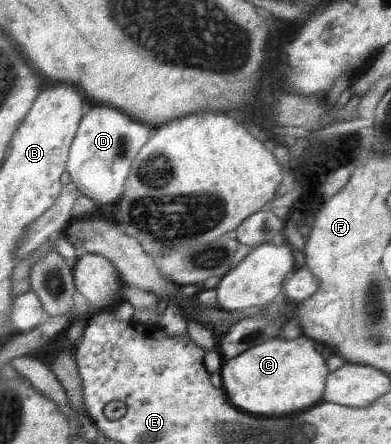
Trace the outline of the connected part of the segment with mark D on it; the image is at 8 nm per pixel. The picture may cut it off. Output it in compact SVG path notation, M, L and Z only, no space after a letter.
M100 105L87 106L77 134L72 140L66 170L80 193L101 205L116 205L122 199L132 162L148 141L152 129L142 120L134 119L121 109Z

